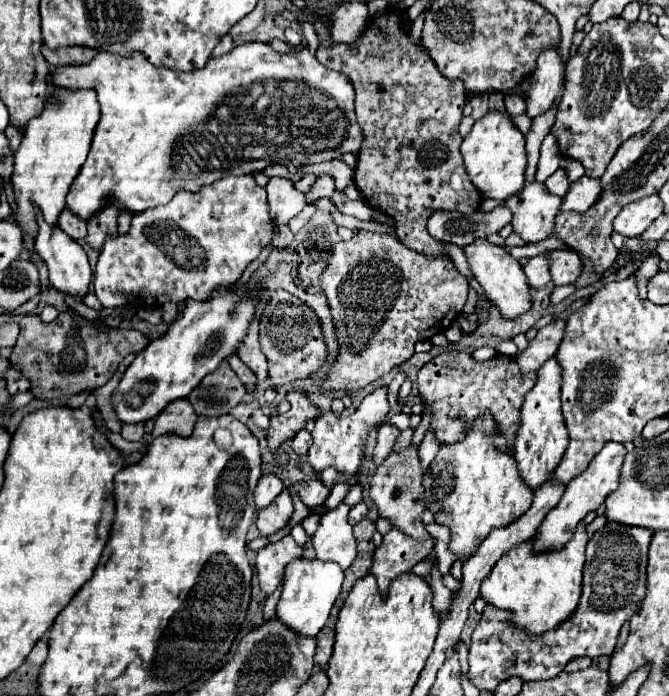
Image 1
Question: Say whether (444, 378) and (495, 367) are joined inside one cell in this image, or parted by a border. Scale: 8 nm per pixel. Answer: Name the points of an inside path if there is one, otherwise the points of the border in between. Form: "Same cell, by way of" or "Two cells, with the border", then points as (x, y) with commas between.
Same cell, by way of (469, 379)

